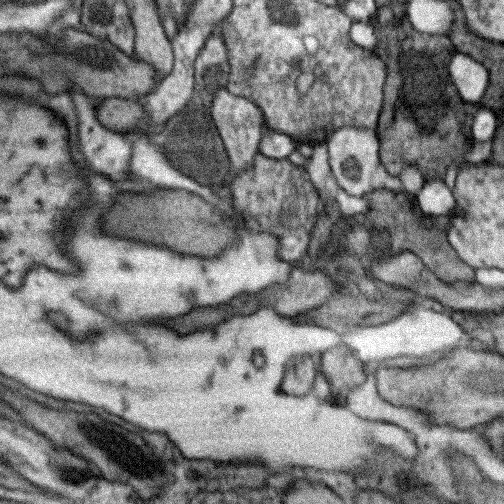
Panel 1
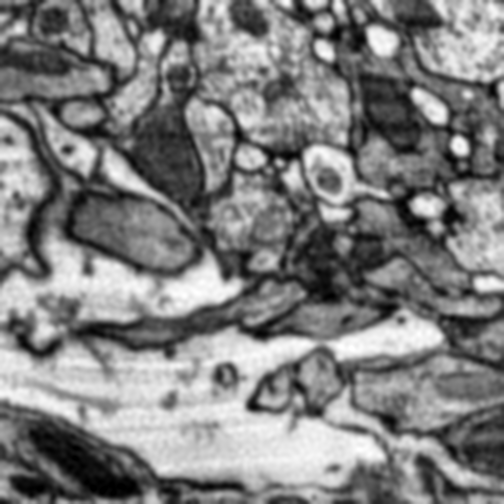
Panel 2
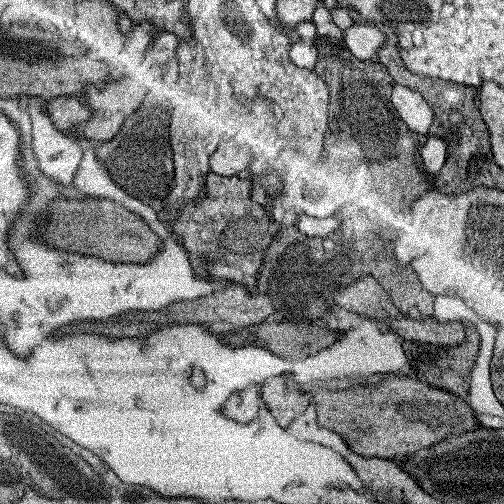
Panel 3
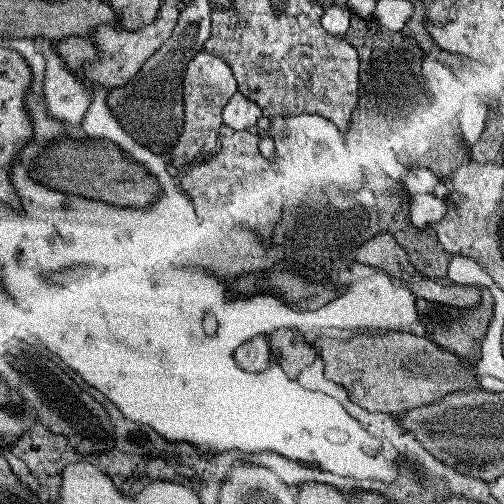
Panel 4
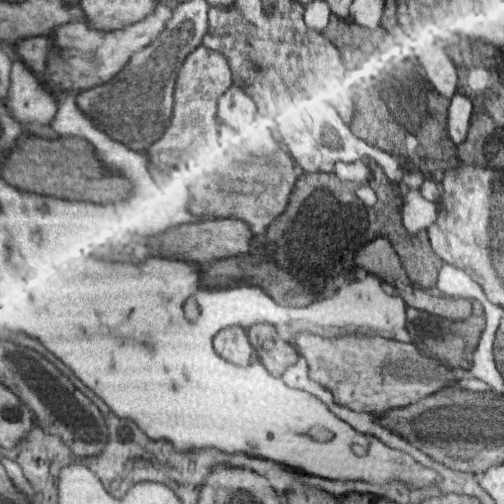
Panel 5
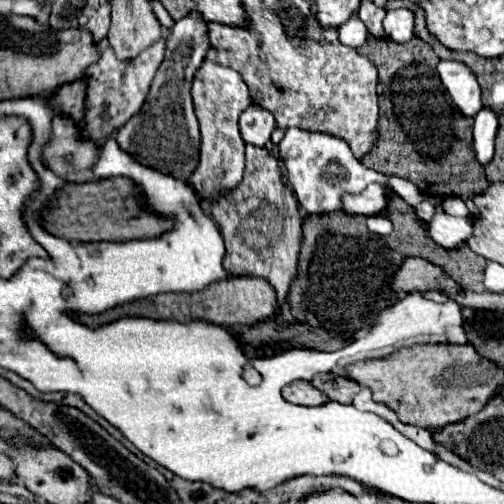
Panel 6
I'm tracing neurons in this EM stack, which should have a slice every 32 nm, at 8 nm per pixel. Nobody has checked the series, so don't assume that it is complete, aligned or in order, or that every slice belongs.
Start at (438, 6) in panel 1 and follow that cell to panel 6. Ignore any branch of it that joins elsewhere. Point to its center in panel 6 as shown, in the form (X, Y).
(400, 25)

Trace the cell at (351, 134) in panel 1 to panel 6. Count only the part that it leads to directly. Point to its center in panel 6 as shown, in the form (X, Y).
(320, 168)

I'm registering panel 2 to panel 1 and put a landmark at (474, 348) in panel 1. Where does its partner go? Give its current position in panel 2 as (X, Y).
(456, 353)

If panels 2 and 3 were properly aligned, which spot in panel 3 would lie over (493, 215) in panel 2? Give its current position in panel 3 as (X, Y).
(450, 234)

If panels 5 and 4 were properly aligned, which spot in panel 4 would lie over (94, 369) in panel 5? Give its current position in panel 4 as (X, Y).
(102, 374)

